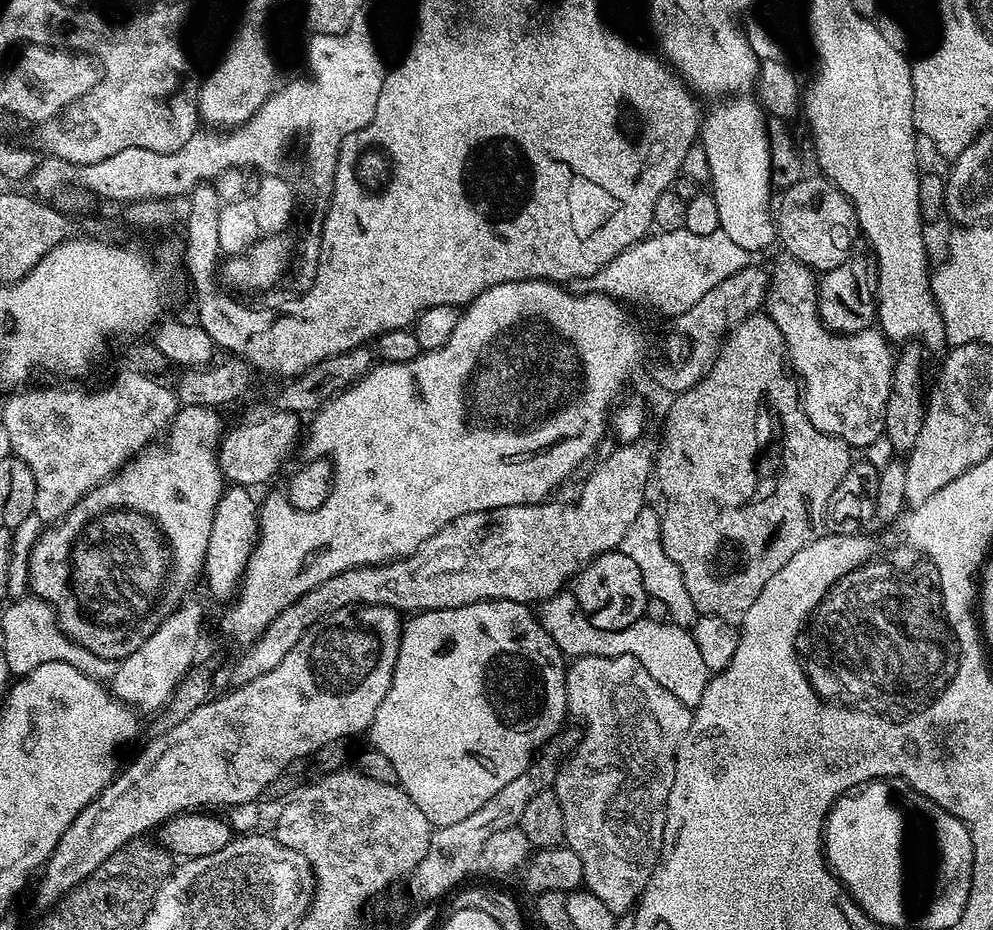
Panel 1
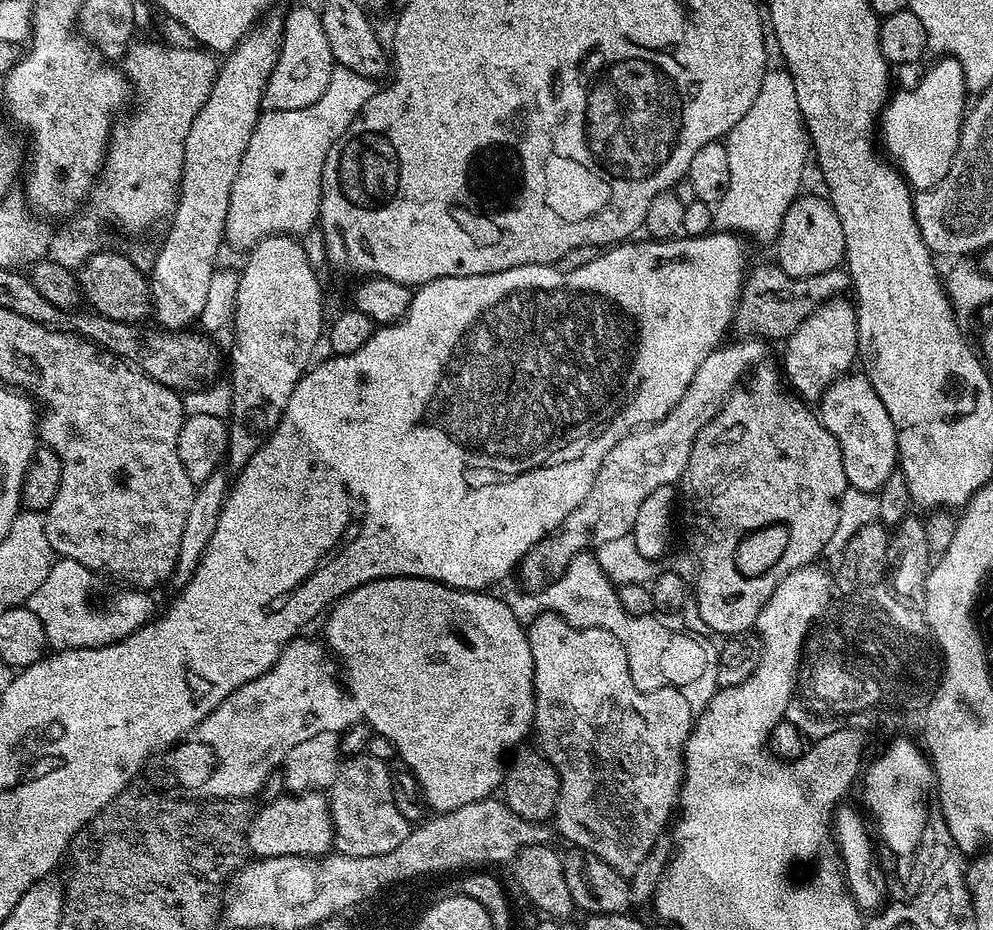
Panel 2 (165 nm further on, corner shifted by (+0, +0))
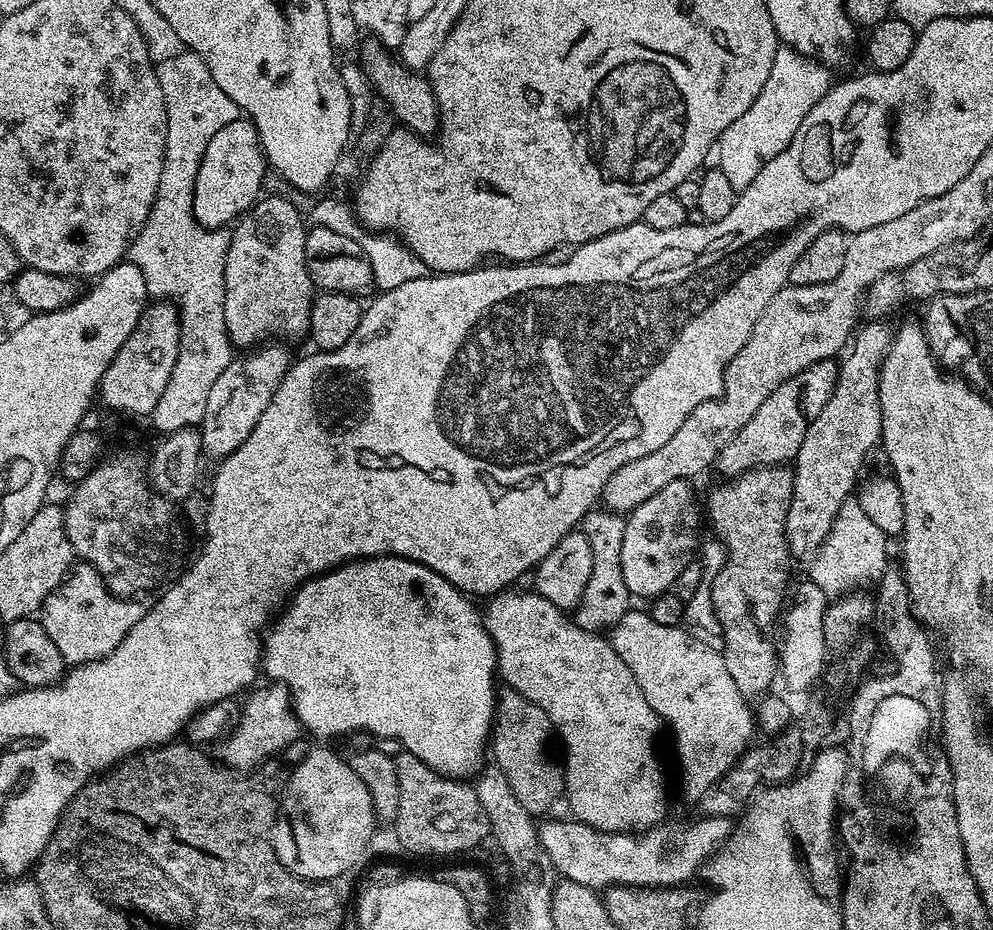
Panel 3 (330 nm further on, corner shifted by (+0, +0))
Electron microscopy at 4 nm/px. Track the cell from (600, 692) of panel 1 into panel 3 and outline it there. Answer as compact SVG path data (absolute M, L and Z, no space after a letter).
M505 590L487 601L488 609L483 609L484 629L490 634L492 643L496 646L496 667L498 676L507 687L512 688L522 698L530 698L550 718L555 735L564 743L564 756L562 752L562 767L564 769L564 791L568 808L573 817L581 824L588 824L591 828L596 828L600 832L627 832L629 834L639 834L647 832L648 829L657 827L664 816L664 811L668 808L668 788L664 785L664 772L660 769L660 764L656 761L656 735L662 732L662 721L660 715L646 702L634 674L630 674L630 668L626 662L612 649L611 643L607 639L603 640L600 632L584 630L582 626L576 624L575 619L567 611L559 608L554 602L548 601L544 596L535 590L529 592L512 592L516 590Z

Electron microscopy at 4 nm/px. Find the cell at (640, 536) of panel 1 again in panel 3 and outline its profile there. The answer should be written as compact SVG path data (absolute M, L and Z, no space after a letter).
M593 510L584 517L582 531L589 539L593 566L589 582L586 583L584 596L574 612L578 626L591 632L611 629L625 614L630 611L630 593L626 586L626 578L622 578L622 539L620 524L625 520L623 515L607 510Z

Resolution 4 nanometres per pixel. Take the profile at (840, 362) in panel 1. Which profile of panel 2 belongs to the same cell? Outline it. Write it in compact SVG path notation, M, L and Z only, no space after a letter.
M863 374L852 375L840 376L825 390L818 401L818 415L826 430L830 430L840 444L848 486L879 493L892 472L898 468L896 427L894 422L890 422L890 414L886 406L882 406L882 398L878 398L868 377Z

